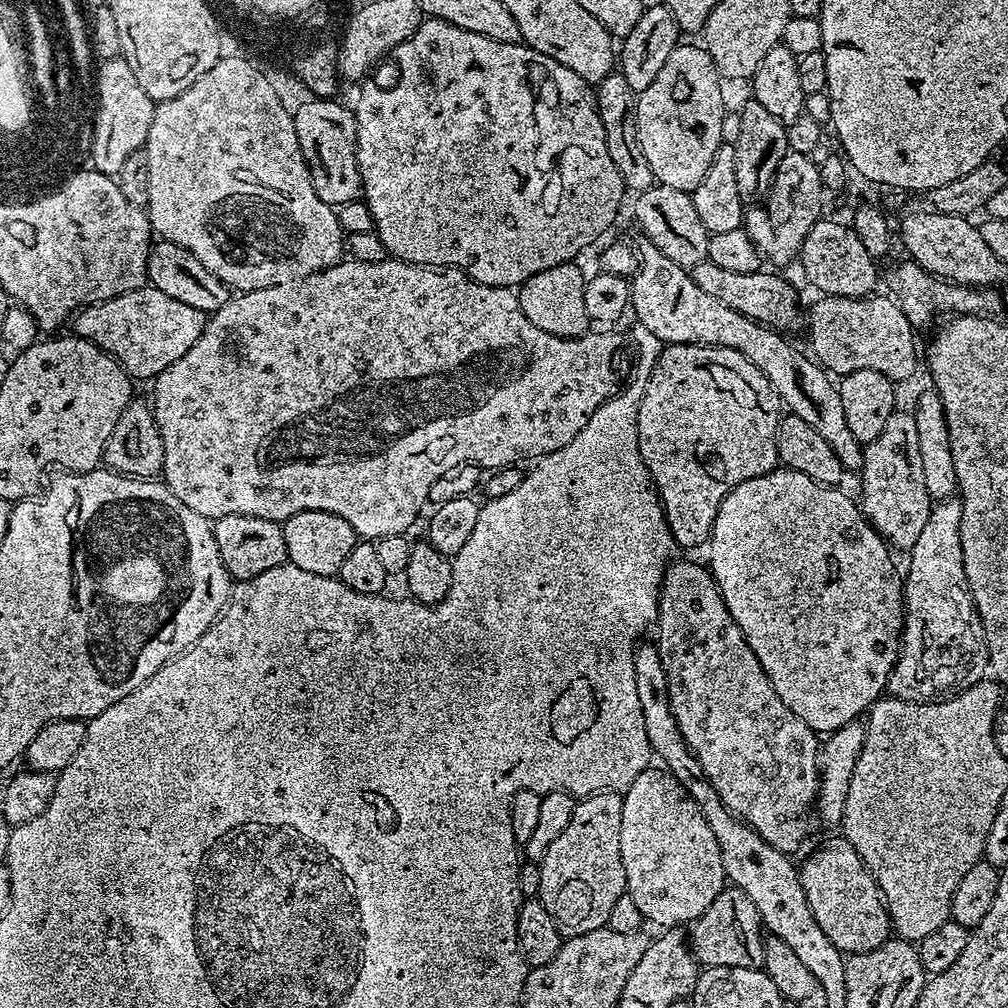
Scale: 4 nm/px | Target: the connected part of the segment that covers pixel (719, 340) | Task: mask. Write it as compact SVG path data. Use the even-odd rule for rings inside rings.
M644 242L641 245L641 248L638 248L638 267L630 280L632 285L630 312L631 315L636 315L635 323L646 326L646 330L650 330L650 334L655 334L660 339L661 345L664 346L709 344L738 350L738 354L750 358L750 362L754 362L754 366L758 366L758 370L762 370L762 374L766 374L766 382L770 382L770 386L776 391L781 405L791 415L802 418L802 422L806 422L809 426L814 426L814 430L818 430L818 434L822 434L822 438L826 438L826 442L830 442L830 450L834 450L834 454L838 454L838 462L842 462L845 473L859 473L860 467L864 465L865 445L860 444L854 438L850 426L846 423L846 414L842 411L840 390L834 383L833 377L821 368L807 351L799 352L784 337L787 335L781 334L777 329L757 324L756 321L746 318L741 312L736 312L730 306L726 306L717 296L704 293L699 289L698 282L694 282L689 269L670 262L670 258L666 258L666 254L659 252L652 244Z

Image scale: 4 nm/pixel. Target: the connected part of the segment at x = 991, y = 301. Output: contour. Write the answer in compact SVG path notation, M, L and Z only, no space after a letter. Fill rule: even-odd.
M905 259L905 264L892 268L888 272L888 288L897 304L906 314L913 329L921 330L939 312L948 312L958 316L986 316L995 317L1000 308L1000 296L995 287L969 288L966 284L950 284L940 277L930 274L922 266L918 266L912 259Z

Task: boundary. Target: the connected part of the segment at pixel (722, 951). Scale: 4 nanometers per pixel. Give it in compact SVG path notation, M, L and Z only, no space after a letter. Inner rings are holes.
M725 886L706 906L706 910L690 925L690 947L696 963L704 968L764 967L764 940L760 915L741 888Z

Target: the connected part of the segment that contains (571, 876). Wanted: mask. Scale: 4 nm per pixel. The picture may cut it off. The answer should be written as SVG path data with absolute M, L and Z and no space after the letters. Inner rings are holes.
M596 792L583 797L574 814L570 814L566 830L550 842L546 854L538 861L541 872L538 899L546 906L546 914L554 918L561 937L605 927L614 902L626 895L626 870L620 857L623 801L618 792Z

